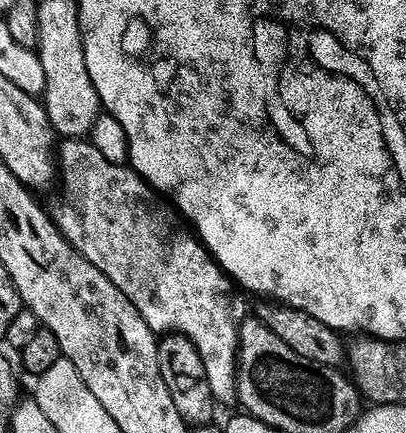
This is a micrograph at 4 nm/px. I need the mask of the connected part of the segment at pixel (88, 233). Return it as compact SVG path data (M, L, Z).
M67 137L57 146L56 165L60 170L60 181L62 177L62 198L55 203L54 209L52 208L54 226L62 232L64 239L68 239L68 243L73 249L80 251L80 255L84 255L84 259L88 259L88 263L92 263L92 267L96 267L96 271L104 271L104 275L108 275L108 279L112 279L112 283L116 283L116 287L120 287L120 291L124 291L124 295L128 295L128 303L132 303L132 307L136 307L136 311L140 311L144 323L148 323L148 327L153 333L156 335L182 333L192 342L196 351L200 351L200 359L204 363L204 371L208 375L208 383L212 387L215 402L222 404L223 401L224 404L233 406L238 395L238 332L242 326L242 320L248 316L248 309L242 302L243 294L226 276L224 270L214 262L209 251L198 240L194 230L179 216L169 200L158 194L137 171L130 168L129 164L108 163L108 159L104 159L104 155L100 155L100 151L96 151L96 147L90 140L81 137Z

